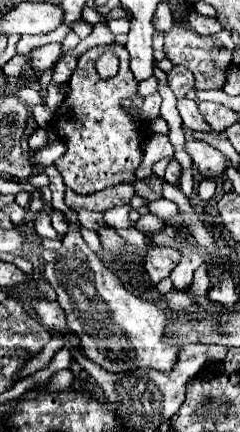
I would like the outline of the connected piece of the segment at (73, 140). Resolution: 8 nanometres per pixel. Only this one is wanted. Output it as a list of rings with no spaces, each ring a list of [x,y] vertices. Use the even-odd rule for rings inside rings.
[[[107,44],[107,46],[97,46],[97,48],[87,50],[79,58],[77,70],[73,72],[73,76],[69,80],[69,88],[71,88],[71,92],[67,94],[65,102],[55,110],[55,116],[53,116],[53,122],[51,122],[57,138],[61,138],[67,146],[67,152],[61,158],[55,160],[55,168],[61,172],[63,184],[69,190],[73,190],[77,194],[93,194],[93,192],[99,192],[103,188],[119,184],[119,170],[131,170],[131,166],[139,166],[139,162],[143,158],[141,142],[145,140],[143,136],[147,136],[147,134],[141,134],[141,132],[145,132],[145,126],[143,126],[143,122],[137,122],[133,118],[133,114],[123,112],[121,106],[119,106],[121,98],[125,98],[125,96],[129,96],[137,106],[141,104],[141,100],[135,94],[137,92],[137,80],[135,80],[131,68],[129,68],[127,50],[121,44]],[[103,50],[111,50],[121,58],[121,70],[111,80],[101,80],[97,70],[95,70],[95,60],[97,60],[97,56],[101,56]]]

